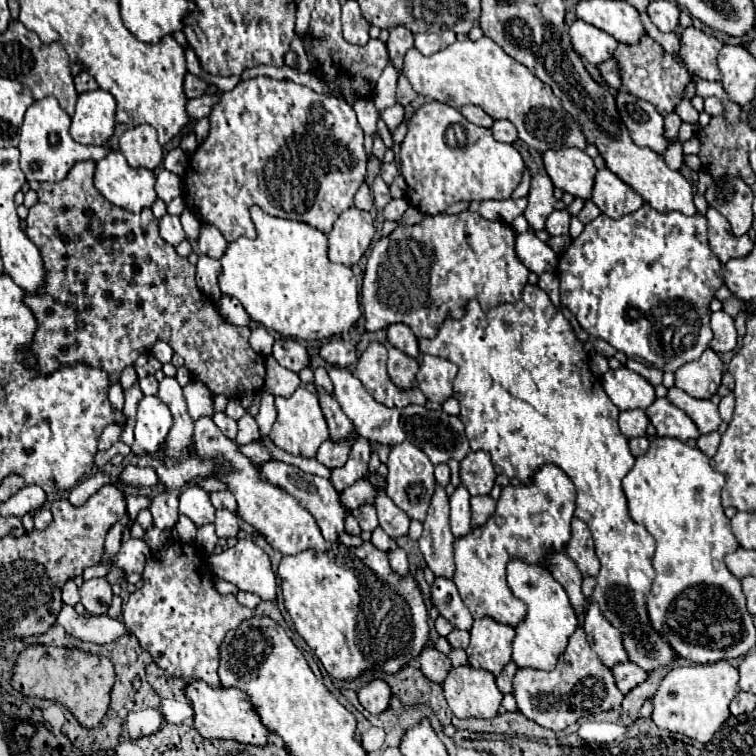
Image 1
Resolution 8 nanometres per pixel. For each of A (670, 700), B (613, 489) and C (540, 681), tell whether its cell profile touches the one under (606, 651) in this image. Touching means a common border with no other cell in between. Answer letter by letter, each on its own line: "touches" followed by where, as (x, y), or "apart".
A: apart
B: touches (613, 626)
C: touches (593, 649)

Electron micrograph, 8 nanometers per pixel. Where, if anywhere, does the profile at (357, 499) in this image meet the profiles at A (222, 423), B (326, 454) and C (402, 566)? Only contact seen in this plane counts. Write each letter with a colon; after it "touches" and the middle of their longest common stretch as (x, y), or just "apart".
A: apart
B: apart
C: apart

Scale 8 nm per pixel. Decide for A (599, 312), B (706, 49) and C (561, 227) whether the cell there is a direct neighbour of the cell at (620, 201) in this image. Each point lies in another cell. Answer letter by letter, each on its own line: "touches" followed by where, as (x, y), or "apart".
A: touches (623, 216)
B: apart
C: apart

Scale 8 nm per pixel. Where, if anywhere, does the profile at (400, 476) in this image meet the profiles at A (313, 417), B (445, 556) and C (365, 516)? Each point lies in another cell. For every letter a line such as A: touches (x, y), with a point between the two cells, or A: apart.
A: apart
B: touches (429, 502)
C: apart

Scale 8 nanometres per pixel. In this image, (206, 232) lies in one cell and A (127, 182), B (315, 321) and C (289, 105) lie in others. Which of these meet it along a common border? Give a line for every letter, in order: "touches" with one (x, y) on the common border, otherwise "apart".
A: apart
B: touches (224, 252)
C: touches (217, 228)

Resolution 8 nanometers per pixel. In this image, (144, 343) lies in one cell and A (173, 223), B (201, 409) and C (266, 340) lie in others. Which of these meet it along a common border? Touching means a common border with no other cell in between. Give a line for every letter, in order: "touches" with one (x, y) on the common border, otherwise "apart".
A: touches (163, 238)
B: touches (205, 385)
C: touches (253, 348)

